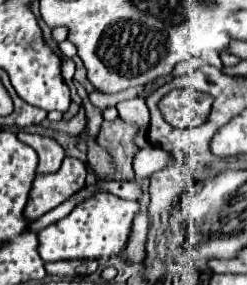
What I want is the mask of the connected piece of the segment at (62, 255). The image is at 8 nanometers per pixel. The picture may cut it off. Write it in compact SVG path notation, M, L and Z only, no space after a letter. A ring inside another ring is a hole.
M97 193L81 203L65 219L39 231L39 255L43 261L69 261L69 259L97 259L107 261L121 255L129 243L133 219L141 213L137 201L125 201L109 193Z

